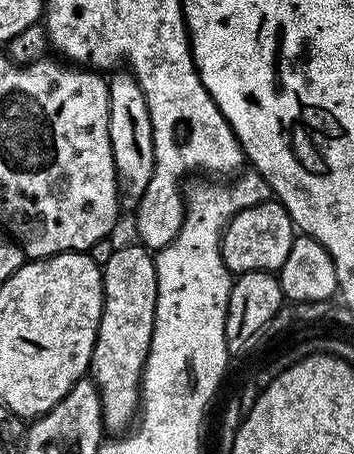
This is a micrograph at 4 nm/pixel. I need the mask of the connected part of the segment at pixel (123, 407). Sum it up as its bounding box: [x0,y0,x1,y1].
[91,243,157,431]

